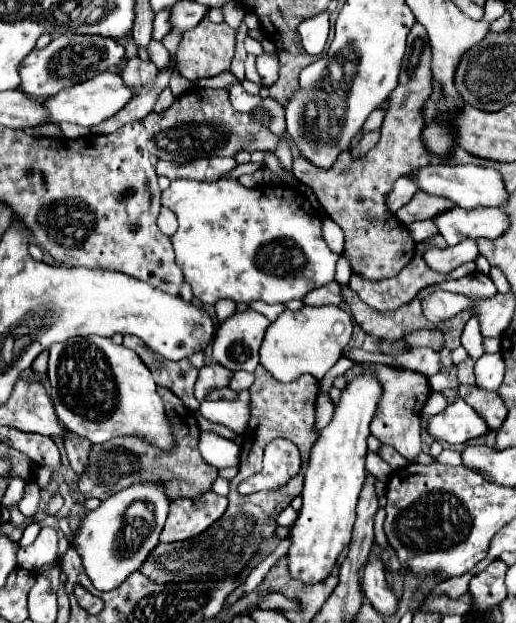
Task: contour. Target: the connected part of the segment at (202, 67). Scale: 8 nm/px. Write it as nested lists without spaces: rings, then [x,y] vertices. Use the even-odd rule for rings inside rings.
[[[205,17],[195,29],[183,33],[183,39],[181,39],[181,43],[177,47],[177,55],[175,55],[179,75],[193,81],[193,83],[199,79],[215,77],[223,71],[229,71],[233,53],[235,53],[235,29],[231,29],[225,23],[215,25]]]

